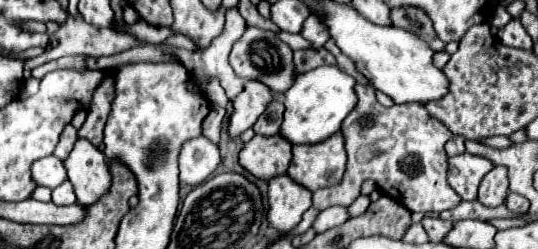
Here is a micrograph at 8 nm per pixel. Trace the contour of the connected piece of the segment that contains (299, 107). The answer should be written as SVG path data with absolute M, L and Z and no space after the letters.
M319 66L295 78L293 86L285 92L285 120L281 134L293 144L323 142L341 128L345 116L355 108L355 78L337 66Z

